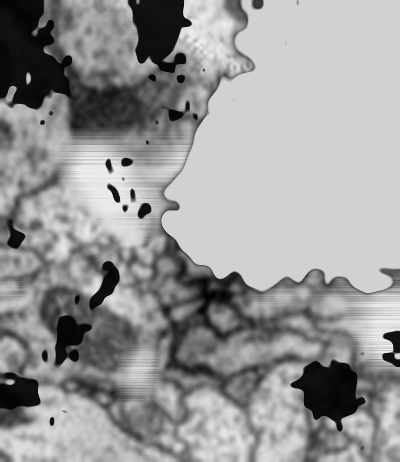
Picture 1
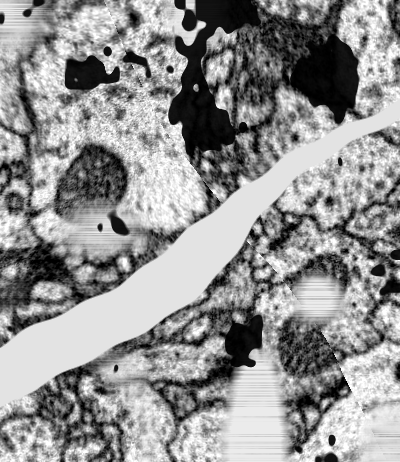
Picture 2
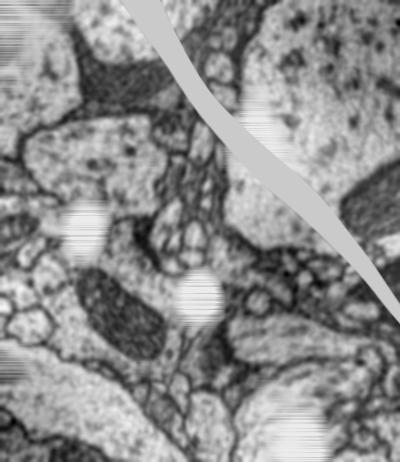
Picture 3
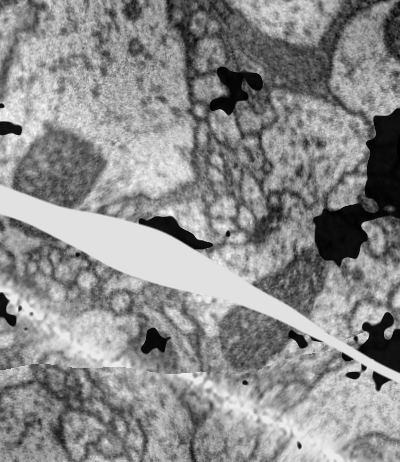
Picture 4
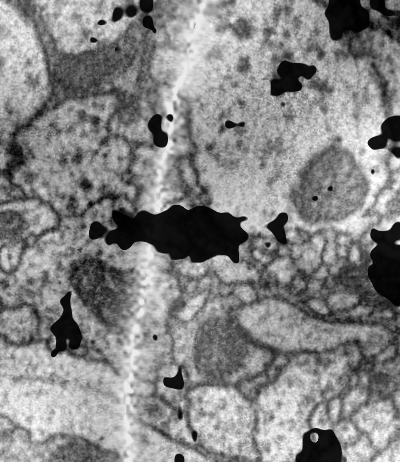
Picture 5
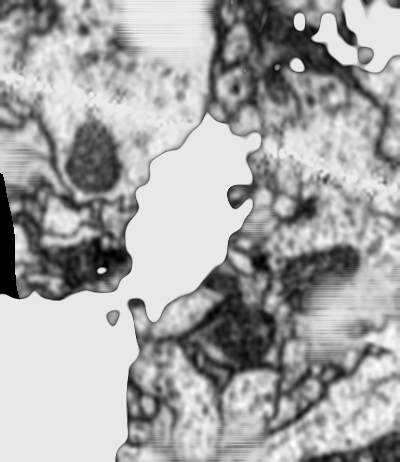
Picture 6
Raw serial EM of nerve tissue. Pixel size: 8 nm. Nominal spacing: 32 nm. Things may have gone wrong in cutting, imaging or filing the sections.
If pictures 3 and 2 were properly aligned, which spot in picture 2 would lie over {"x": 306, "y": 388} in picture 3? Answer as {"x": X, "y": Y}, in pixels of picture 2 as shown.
{"x": 131, "y": 406}

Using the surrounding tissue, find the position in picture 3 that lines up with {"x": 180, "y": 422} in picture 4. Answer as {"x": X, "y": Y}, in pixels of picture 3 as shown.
{"x": 248, "y": 417}

